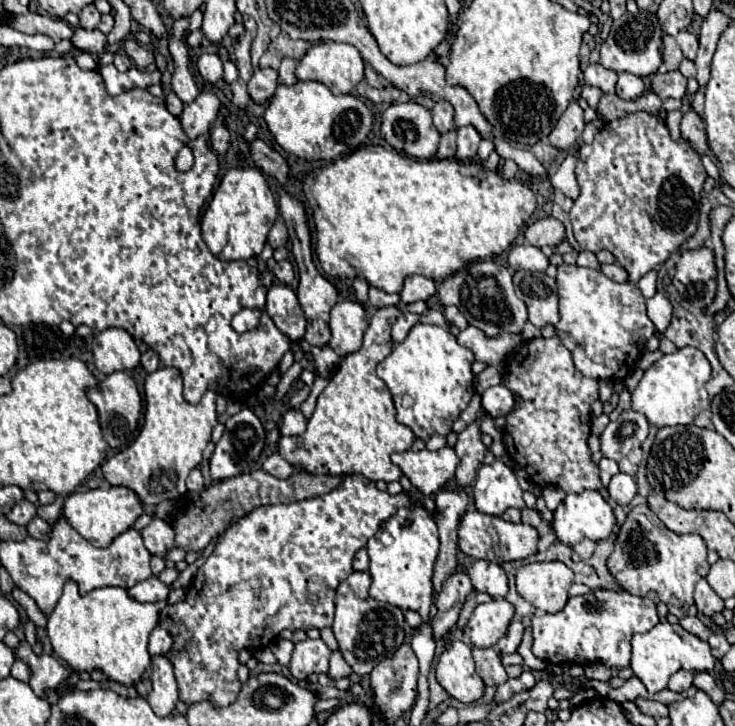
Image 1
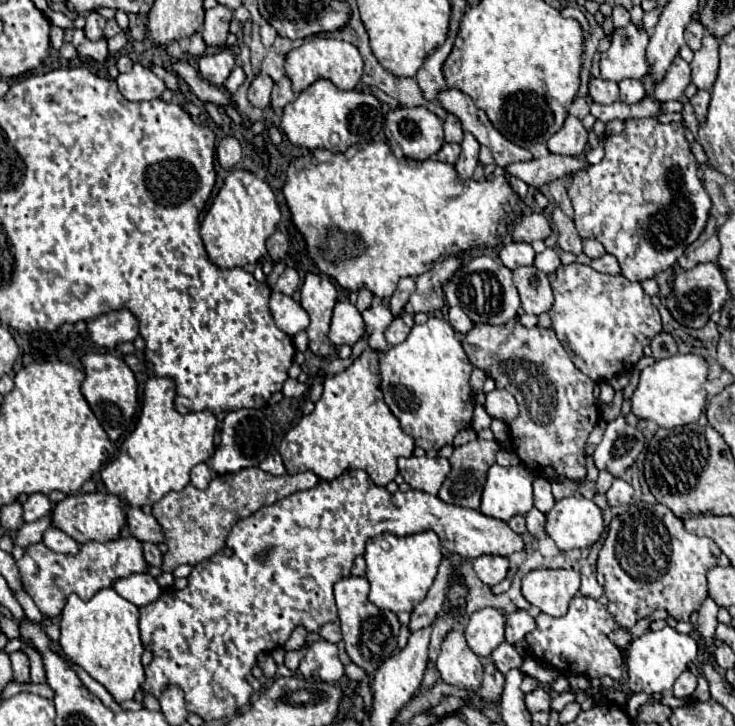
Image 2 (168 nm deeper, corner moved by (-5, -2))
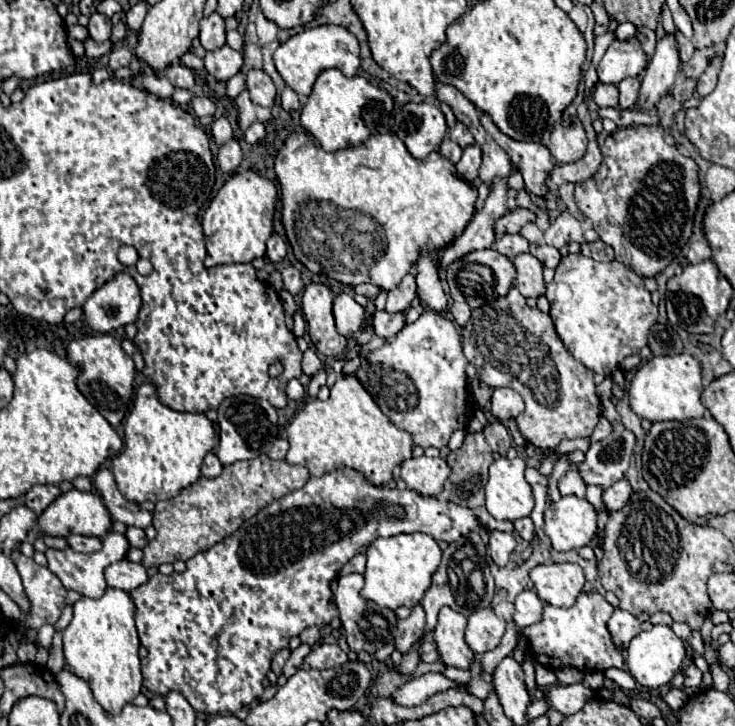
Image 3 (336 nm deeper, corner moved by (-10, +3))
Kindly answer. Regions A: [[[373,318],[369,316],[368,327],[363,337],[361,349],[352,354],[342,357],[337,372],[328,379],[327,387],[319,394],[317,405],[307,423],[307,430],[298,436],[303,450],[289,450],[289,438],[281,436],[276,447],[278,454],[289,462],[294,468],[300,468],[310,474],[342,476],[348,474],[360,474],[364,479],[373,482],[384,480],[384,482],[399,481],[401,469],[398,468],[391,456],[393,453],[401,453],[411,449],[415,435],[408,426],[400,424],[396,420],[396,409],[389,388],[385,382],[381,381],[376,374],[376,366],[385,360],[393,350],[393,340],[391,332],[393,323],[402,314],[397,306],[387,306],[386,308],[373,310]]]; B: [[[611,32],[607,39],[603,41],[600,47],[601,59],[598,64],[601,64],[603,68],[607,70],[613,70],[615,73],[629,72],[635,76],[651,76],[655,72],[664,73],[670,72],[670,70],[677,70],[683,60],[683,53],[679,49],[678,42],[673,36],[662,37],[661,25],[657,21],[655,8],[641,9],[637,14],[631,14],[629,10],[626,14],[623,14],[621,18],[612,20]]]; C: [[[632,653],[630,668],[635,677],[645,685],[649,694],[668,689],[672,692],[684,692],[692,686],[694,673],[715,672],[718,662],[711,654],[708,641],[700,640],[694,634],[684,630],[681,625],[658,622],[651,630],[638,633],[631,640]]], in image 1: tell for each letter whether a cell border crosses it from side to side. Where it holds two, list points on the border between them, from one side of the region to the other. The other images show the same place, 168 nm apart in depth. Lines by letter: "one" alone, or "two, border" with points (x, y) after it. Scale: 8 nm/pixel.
A: one
B: two, border (663, 38), (661, 40), (662, 62), (658, 67), (658, 71)
C: two, border (693, 673), (690, 670), (680, 668), (668, 678), (667, 688)

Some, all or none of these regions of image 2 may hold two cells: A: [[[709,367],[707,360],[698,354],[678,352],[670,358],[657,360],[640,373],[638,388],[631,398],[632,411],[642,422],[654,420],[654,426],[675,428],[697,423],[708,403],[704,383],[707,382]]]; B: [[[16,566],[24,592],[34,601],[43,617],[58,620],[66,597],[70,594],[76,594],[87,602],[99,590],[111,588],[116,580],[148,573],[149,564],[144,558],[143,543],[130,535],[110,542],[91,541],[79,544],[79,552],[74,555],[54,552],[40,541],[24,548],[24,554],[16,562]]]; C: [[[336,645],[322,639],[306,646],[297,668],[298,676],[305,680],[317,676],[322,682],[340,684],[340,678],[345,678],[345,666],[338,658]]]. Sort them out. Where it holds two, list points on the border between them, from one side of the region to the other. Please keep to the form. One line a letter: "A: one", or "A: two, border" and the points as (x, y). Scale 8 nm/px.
A: one
B: one
C: one

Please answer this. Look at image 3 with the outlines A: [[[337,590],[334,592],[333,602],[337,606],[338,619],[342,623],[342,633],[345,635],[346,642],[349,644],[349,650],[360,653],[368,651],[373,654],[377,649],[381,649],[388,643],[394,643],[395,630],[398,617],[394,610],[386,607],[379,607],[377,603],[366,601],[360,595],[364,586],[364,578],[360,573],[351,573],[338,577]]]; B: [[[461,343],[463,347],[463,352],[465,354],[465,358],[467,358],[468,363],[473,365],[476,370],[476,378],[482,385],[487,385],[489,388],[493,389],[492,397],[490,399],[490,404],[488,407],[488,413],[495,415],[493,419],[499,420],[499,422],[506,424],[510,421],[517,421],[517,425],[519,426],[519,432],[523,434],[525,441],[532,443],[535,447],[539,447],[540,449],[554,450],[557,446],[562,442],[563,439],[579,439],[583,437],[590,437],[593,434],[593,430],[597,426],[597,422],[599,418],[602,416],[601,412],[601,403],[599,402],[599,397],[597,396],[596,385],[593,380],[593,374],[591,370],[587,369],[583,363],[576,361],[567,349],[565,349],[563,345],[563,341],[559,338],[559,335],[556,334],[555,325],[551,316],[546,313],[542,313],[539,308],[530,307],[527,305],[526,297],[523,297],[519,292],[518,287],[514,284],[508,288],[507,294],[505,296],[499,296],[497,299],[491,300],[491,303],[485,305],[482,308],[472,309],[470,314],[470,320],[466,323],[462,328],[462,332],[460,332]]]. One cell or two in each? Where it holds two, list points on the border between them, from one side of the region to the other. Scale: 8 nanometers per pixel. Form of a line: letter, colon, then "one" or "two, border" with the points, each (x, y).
A: one
B: two, border (493, 389), (495, 387), (509, 386), (520, 396), (524, 406), (517, 416), (517, 420)

